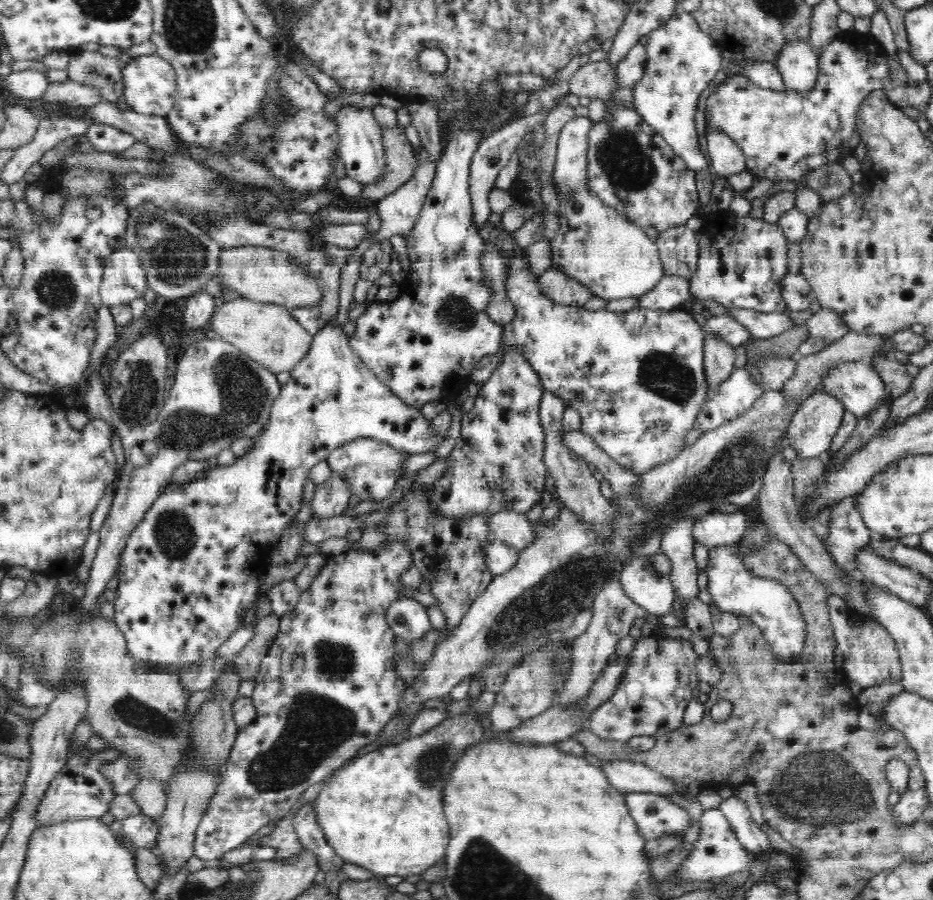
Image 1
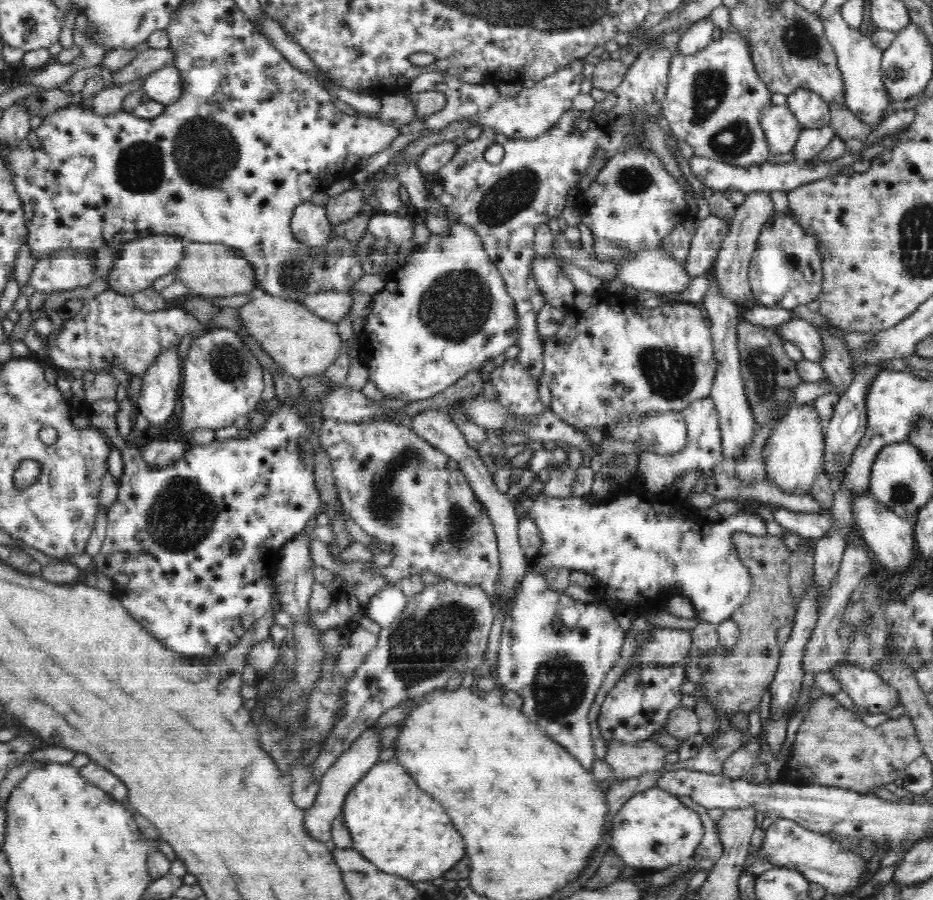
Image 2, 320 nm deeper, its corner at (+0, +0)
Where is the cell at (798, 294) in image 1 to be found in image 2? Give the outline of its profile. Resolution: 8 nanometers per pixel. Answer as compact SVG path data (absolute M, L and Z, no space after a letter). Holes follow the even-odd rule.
M790 210L783 215L772 211L767 216L757 241L758 246L752 253L748 269L753 299L765 307L782 307L790 311L820 296L824 271L822 253L818 251L818 237L804 232L796 224L796 217L792 217Z

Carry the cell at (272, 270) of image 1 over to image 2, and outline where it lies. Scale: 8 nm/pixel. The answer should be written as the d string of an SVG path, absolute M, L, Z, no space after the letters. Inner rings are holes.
M186 242L182 258L178 261L176 276L195 296L229 299L233 294L259 293L258 275L254 266L234 248L221 243Z

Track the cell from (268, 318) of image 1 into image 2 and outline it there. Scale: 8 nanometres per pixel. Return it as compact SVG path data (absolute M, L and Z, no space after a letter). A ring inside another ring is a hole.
M257 293L256 298L239 308L237 316L248 330L249 337L260 344L260 348L272 357L284 373L297 379L323 373L336 360L342 348L343 340L336 323L316 316L298 301Z

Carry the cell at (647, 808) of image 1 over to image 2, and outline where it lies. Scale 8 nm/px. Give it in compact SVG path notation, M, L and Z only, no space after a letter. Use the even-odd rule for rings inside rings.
M658 786L633 794L610 820L610 852L631 867L662 869L695 854L704 826L700 814Z

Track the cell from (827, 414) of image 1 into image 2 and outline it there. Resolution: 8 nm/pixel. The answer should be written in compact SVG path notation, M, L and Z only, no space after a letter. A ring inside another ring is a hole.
M812 404L802 406L792 406L786 416L778 422L778 425L771 430L770 437L767 438L767 444L760 450L761 457L764 460L766 471L765 478L771 480L772 484L777 484L784 492L790 494L808 493L816 480L818 473L823 471L825 462L825 421L823 421Z

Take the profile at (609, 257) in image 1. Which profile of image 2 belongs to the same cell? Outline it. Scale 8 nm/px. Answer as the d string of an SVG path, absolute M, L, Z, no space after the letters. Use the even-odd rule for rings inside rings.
M662 247L648 252L634 252L632 260L618 264L618 279L629 290L644 288L655 295L683 292L691 285L684 265L662 254Z

